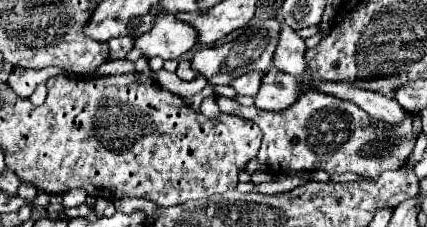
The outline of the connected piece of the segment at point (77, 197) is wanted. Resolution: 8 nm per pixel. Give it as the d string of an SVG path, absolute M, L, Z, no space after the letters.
M79 188L69 190L69 192L63 194L63 206L65 208L77 208L77 206L85 204L85 200L87 200L87 192L79 190Z

